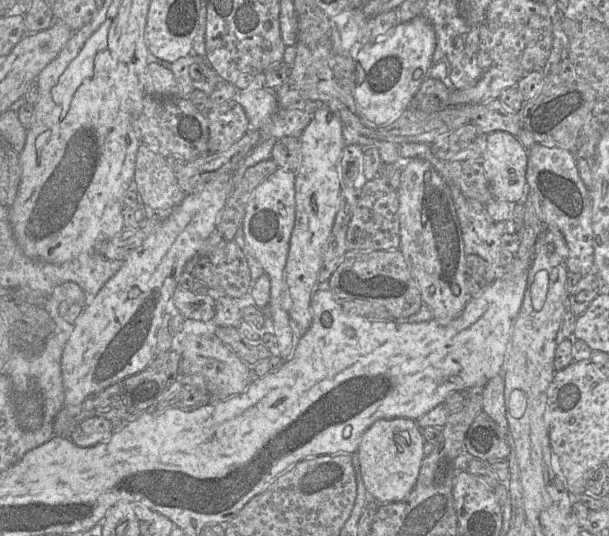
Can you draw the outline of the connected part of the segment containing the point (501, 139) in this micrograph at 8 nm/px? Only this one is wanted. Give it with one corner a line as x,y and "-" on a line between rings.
504,131
487,135
482,164
494,198
517,203
526,188
529,150

